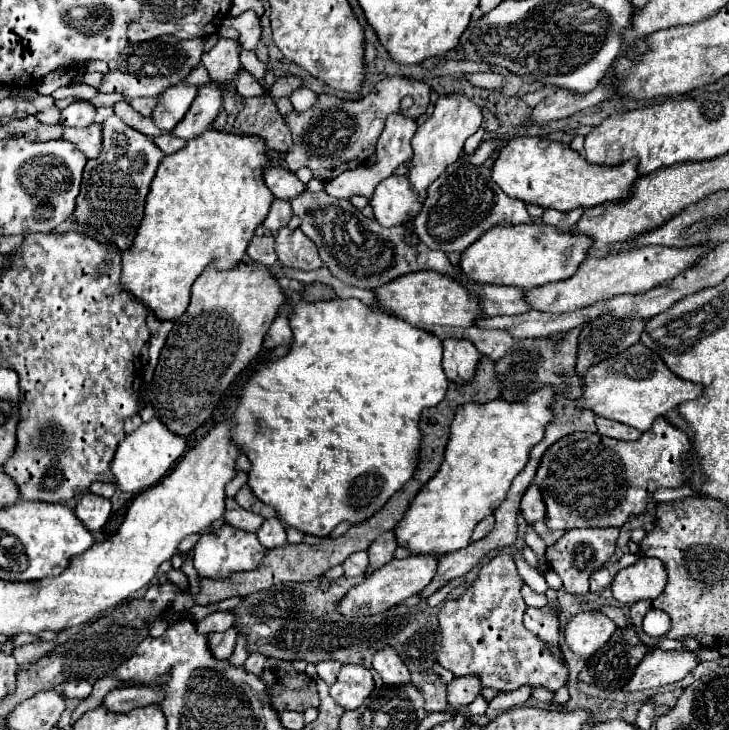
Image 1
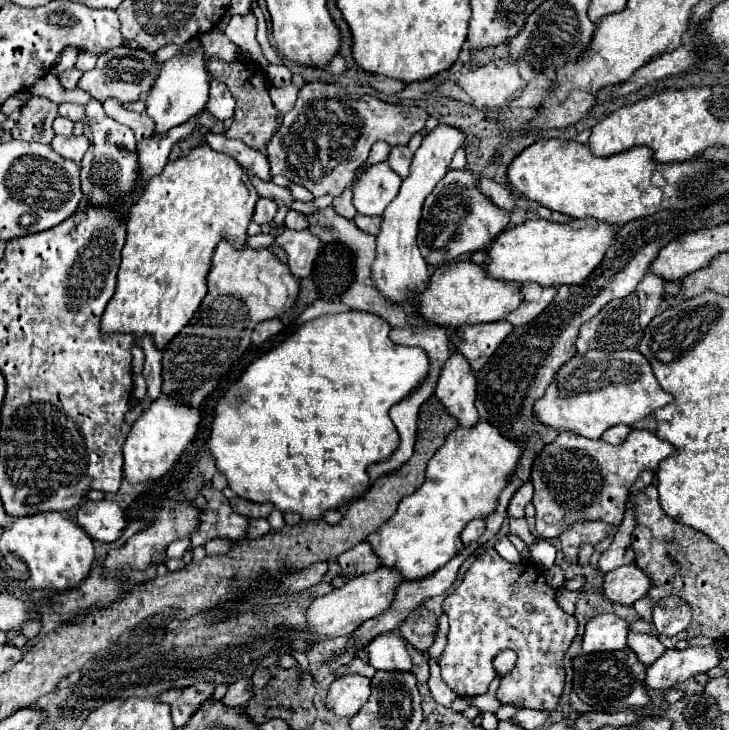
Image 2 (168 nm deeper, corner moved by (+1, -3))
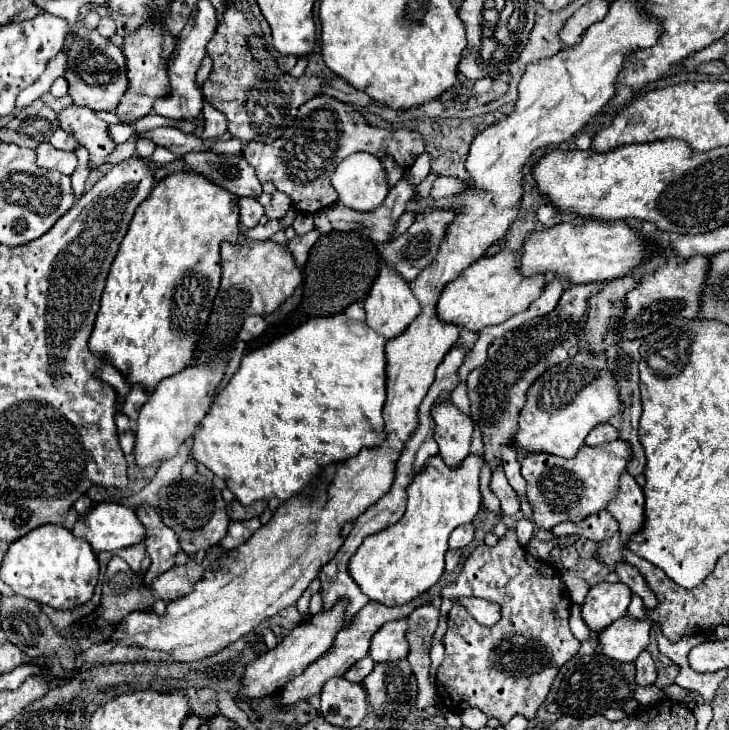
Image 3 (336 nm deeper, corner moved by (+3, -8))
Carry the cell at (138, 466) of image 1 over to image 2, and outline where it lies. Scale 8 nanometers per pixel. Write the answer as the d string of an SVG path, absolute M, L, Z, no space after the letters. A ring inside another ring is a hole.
M159 397L153 401L153 405L133 423L125 443L123 443L123 475L131 485L147 483L163 477L183 455L185 447L191 443L191 439L197 433L201 421L199 409L189 409L187 405L181 405L181 401L173 401L169 397Z

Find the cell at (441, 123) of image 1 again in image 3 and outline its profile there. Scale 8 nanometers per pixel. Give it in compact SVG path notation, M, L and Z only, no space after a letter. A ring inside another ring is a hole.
M383 266L369 296L365 298L365 324L375 330L377 334L385 336L385 340L391 340L395 336L399 336L417 316L419 316L419 302L415 300L415 296L411 294L411 288L407 282L403 282L403 278L399 274L395 274L395 270Z

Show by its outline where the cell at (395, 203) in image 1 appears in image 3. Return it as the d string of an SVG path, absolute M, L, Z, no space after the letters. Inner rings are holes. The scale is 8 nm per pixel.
M355 152L339 162L331 174L331 186L345 206L361 212L377 208L389 192L379 158L367 152Z

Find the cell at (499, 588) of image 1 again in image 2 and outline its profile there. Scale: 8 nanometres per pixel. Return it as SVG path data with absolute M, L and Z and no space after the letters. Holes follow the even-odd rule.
M487 549L483 555L477 557L477 561L467 571L465 579L459 587L455 587L443 601L443 611L449 617L449 635L447 645L443 649L443 655L439 659L441 677L443 681L461 697L477 697L489 691L489 683L495 679L495 669L491 665L493 657L503 649L513 649L517 653L517 663L511 669L509 675L503 677L497 699L507 705L515 703L519 707L531 707L531 709L545 709L553 711L559 703L559 697L563 693L565 685L565 669L563 669L563 657L569 649L573 637L577 635L577 621L573 615L565 613L557 601L555 591L545 585L545 575L535 563L521 563L511 565L505 561L495 549ZM531 603L535 611L525 611L525 605Z

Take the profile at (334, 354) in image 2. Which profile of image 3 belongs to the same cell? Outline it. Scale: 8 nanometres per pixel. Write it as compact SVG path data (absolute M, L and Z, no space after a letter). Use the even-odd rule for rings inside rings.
M335 314L333 318L309 318L305 324L297 326L295 330L287 332L285 336L281 336L261 348L255 348L247 356L243 356L239 370L233 374L229 384L217 394L217 398L211 404L211 410L201 420L201 430L195 430L189 462L193 466L203 464L215 476L223 478L227 482L227 488L245 506L251 502L257 502L257 500L271 500L271 498L279 498L281 502L285 502L285 500L297 496L303 488L309 486L309 482L313 478L319 476L319 472L315 472L315 466L323 468L327 464L343 462L347 458L357 456L361 448L379 446L385 440L383 438L385 436L383 434L383 416L381 416L383 404L385 404L385 338L375 334L373 330L369 330L369 326L365 322L355 322L355 320L347 318L345 314Z

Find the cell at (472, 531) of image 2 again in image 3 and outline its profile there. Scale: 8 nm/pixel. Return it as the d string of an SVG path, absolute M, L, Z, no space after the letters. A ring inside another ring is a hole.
M463 524L463 526L455 528L453 534L451 534L451 538L449 538L449 548L451 548L451 550L461 550L461 548L465 548L465 546L473 540L473 532L475 532L473 524Z

